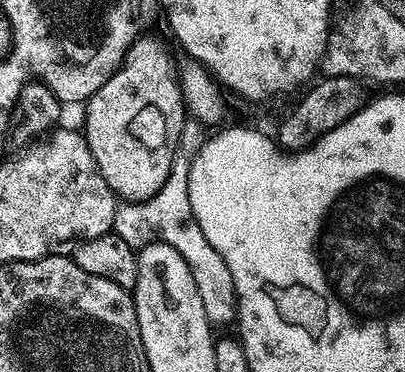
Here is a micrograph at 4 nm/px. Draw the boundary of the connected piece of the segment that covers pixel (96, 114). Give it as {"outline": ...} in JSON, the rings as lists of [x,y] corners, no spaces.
{"outline":[[[144,37],[142,41],[127,52],[122,66],[92,98],[87,99],[87,130],[85,137],[93,160],[116,196],[127,202],[146,202],[163,187],[171,175],[171,165],[175,163],[179,146],[179,137],[183,134],[183,92],[179,89],[177,68],[171,64],[171,58],[154,42]]]}

